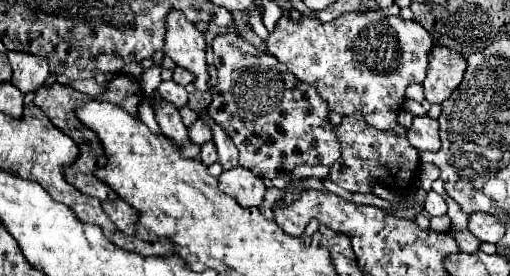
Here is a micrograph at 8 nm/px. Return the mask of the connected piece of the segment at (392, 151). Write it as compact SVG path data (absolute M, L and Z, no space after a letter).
M355 112L343 116L341 124L333 126L333 132L337 134L337 140L341 144L341 158L329 166L329 176L325 180L335 182L337 186L349 192L361 192L361 194L371 194L375 184L385 184L389 190L407 190L407 192L415 188L421 162L419 162L419 150L413 148L407 140L405 126L399 124L389 132L381 132L379 128L367 124L361 112Z

